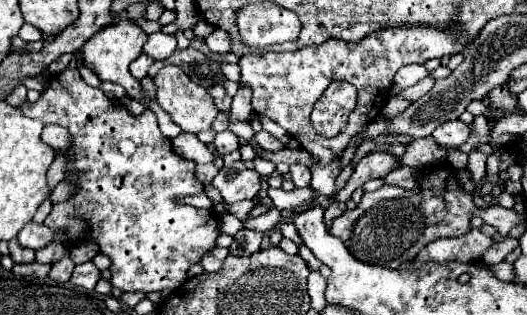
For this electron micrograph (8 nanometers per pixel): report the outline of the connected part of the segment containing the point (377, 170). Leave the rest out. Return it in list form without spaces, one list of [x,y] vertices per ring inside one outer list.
[[[372,151],[368,155],[364,155],[360,159],[360,163],[356,165],[354,173],[350,175],[346,187],[332,199],[332,201],[342,201],[348,203],[350,195],[362,187],[366,181],[376,179],[376,177],[386,177],[390,171],[394,171],[398,167],[398,157],[388,153],[388,151]]]

